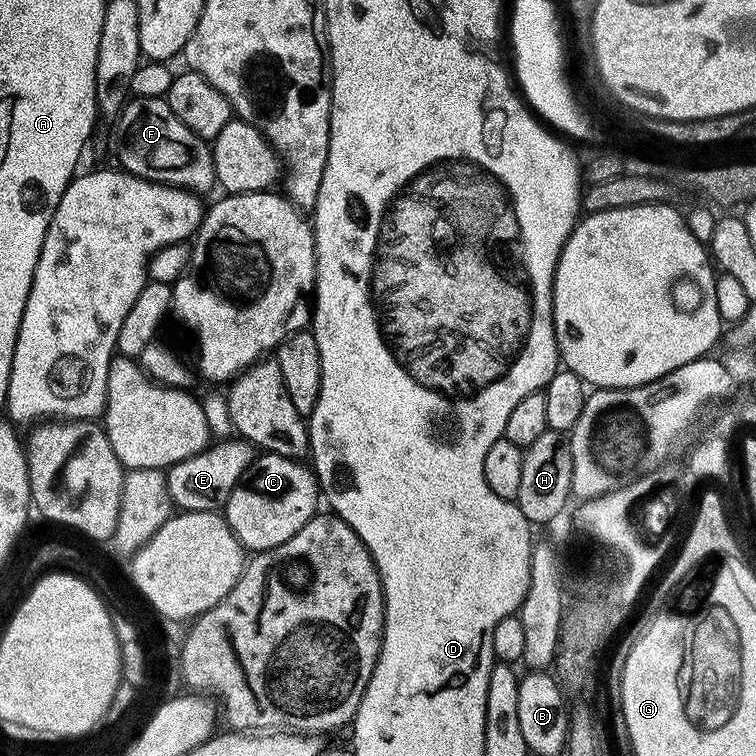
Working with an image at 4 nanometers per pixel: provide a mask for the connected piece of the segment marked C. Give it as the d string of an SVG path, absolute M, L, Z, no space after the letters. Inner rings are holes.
M270 452L253 459L224 503L222 515L245 549L255 554L282 546L282 542L294 538L294 534L298 534L298 530L317 515L316 503L321 503L321 500L315 471L307 463Z

